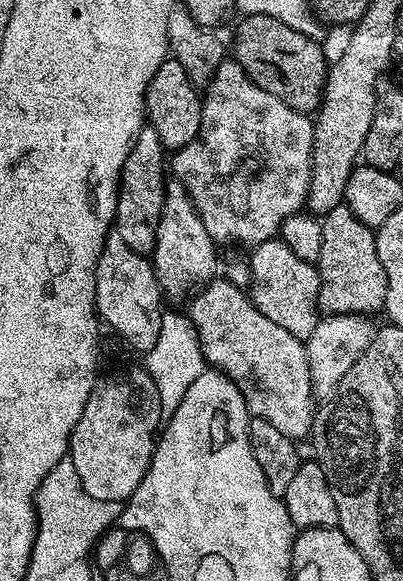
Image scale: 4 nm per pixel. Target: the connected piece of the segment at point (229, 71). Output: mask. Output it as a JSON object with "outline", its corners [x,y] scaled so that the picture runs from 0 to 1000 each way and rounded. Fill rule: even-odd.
{"outline":[[[558,100],[536,117],[524,138],[509,150],[499,179],[504,182],[501,212],[494,217],[491,231],[484,232],[479,244],[467,244],[462,251],[439,256],[429,263],[429,305],[471,334],[474,346],[481,348],[494,373],[501,375],[504,389],[511,391],[511,399],[521,403],[524,413],[541,423],[576,420],[628,427],[655,415],[682,411],[707,375],[747,363],[762,349],[767,313],[774,305],[777,224],[782,220],[777,205],[757,194],[725,188],[670,158],[645,151],[608,127],[581,100]]]}

